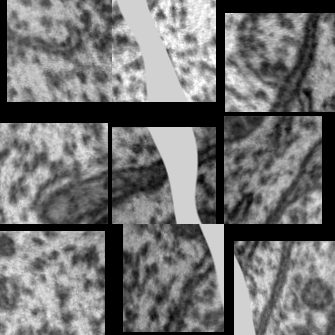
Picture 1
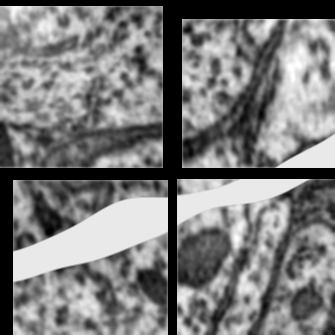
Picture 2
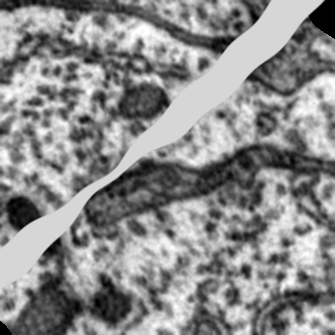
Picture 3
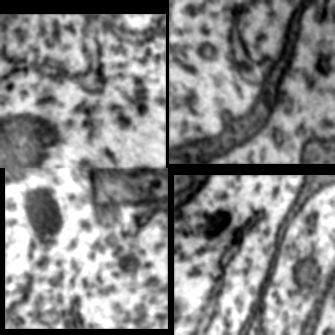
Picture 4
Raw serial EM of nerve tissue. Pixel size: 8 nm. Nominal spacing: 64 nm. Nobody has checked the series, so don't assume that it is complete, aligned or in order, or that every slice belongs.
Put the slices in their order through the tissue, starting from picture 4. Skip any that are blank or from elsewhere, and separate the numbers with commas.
4, 3, 1, 2

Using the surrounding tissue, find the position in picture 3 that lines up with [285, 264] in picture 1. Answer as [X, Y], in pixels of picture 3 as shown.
[165, 25]

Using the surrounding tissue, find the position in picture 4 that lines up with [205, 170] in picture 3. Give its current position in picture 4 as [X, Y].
[207, 156]

